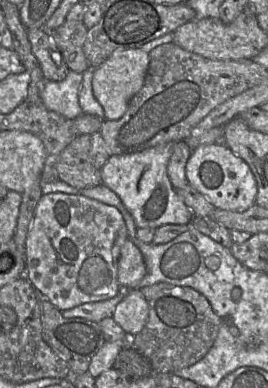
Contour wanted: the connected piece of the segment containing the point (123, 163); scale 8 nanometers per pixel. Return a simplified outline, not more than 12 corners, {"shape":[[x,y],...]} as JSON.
{"shape":[[173,144],[111,155],[102,183],[137,228],[194,218],[167,173]]}

